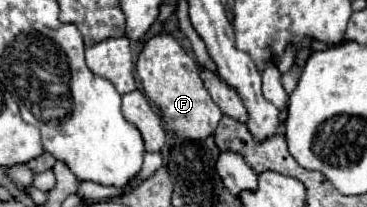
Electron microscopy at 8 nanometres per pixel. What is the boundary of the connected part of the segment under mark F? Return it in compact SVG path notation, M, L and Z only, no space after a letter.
M161 33L147 39L137 57L135 69L147 99L151 99L159 107L167 129L171 129L173 133L185 139L195 139L195 141L213 135L223 113L207 95L207 89L203 87L203 81L199 79L197 61L189 57L171 35Z

